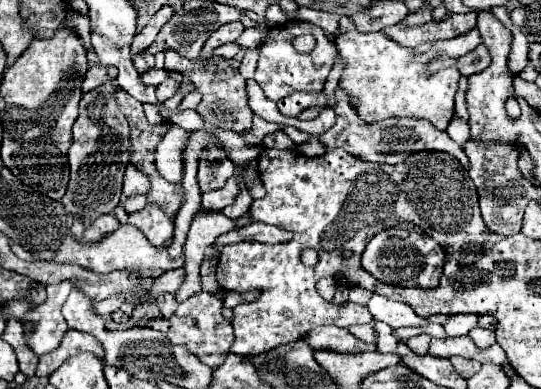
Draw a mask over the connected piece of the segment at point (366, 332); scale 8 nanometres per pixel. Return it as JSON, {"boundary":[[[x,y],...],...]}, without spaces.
{"boundary":[[[372,325],[350,327],[350,331],[352,331],[360,341],[376,341],[376,335],[374,335],[374,331],[372,331]]]}

